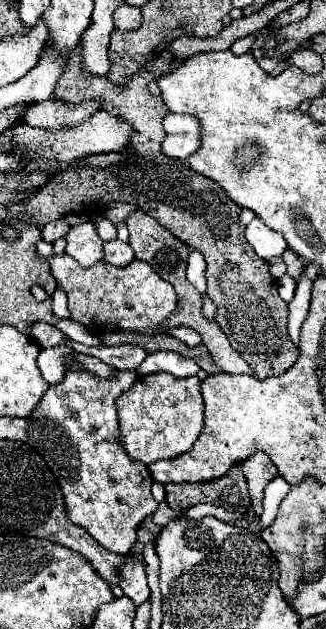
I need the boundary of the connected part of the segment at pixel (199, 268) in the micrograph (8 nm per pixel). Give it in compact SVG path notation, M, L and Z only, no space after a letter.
M189 249L189 259L187 259L187 263L189 263L189 265L187 265L187 279L204 295L207 289L207 282L203 255L201 255L199 251L195 251L195 249Z

